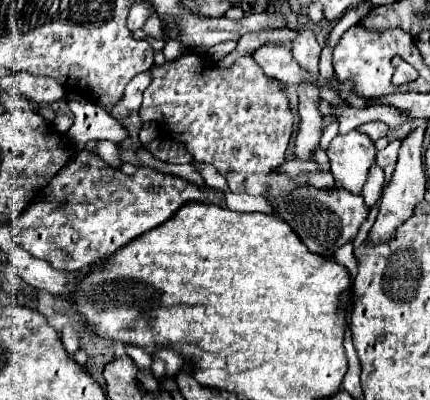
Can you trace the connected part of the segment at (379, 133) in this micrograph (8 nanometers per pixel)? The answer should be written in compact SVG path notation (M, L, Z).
M371 121L371 123L361 125L359 131L361 131L361 133L367 133L367 135L371 137L371 141L377 141L377 139L381 139L381 137L387 135L389 127L387 127L385 123L381 123L381 121Z

